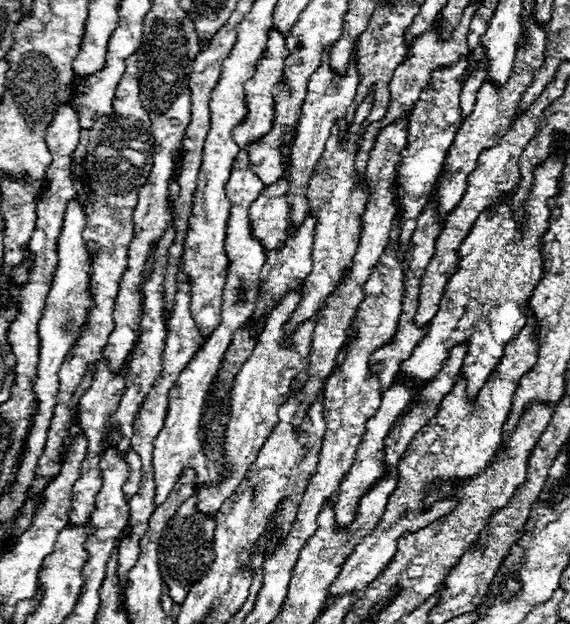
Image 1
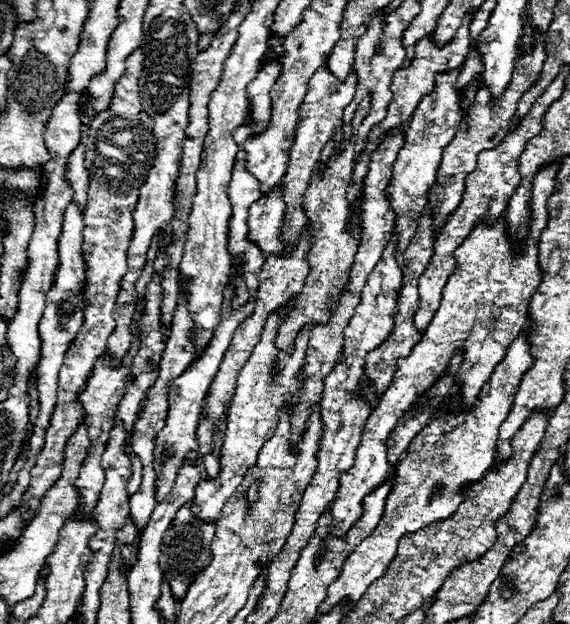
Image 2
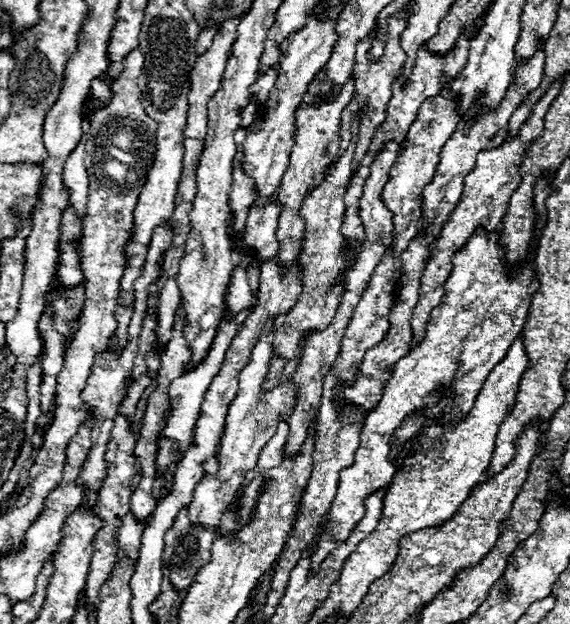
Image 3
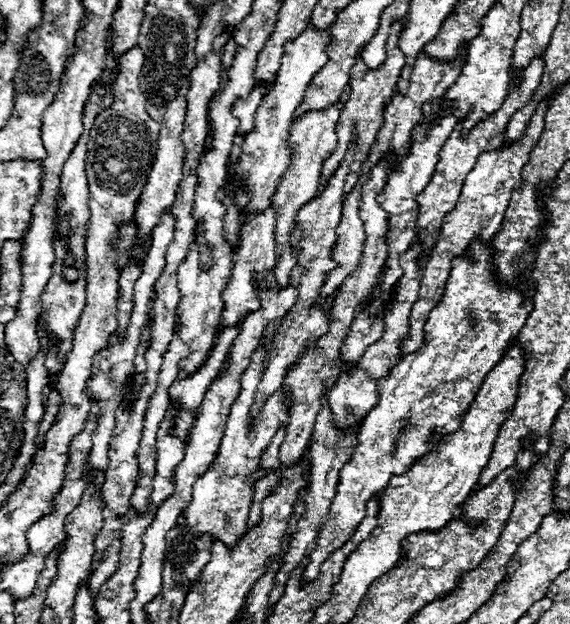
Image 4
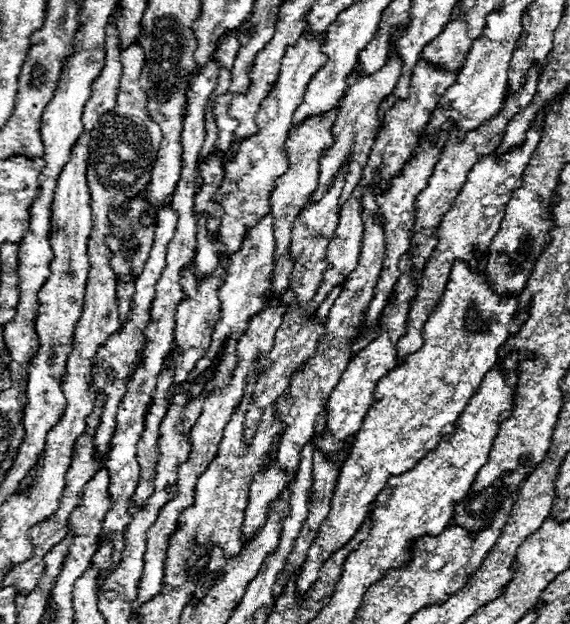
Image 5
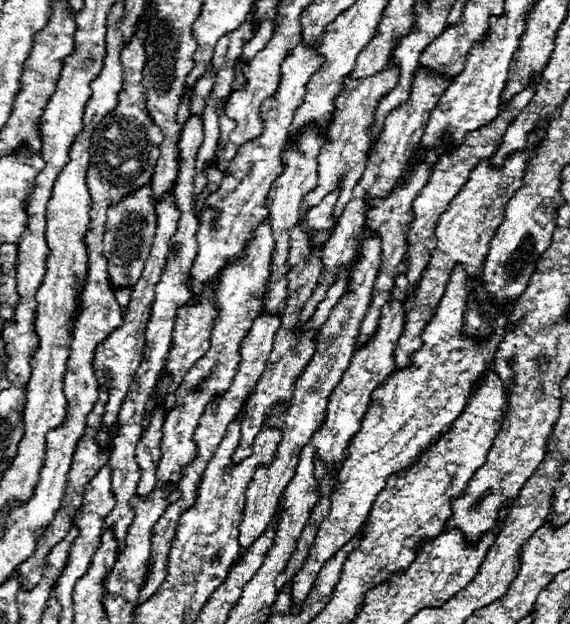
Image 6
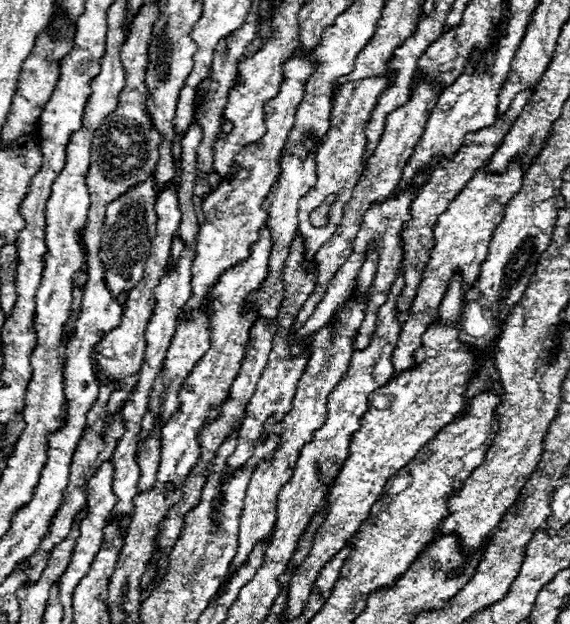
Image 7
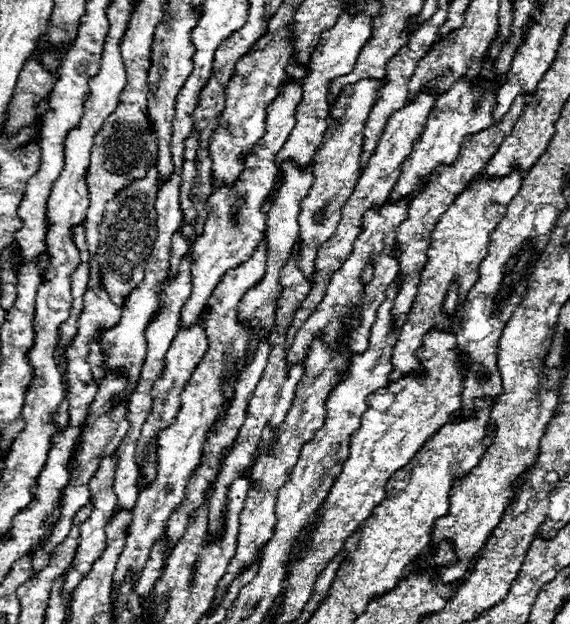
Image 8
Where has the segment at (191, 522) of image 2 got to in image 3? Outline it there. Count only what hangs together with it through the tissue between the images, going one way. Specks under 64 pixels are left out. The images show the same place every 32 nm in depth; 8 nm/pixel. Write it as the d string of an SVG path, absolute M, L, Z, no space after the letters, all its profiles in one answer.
M188 506L182 508L172 524L172 528L164 536L164 554L162 554L162 566L170 568L170 582L176 592L184 592L196 578L198 570L210 562L210 546L214 540L212 528L202 528L200 524L192 524L188 516Z

